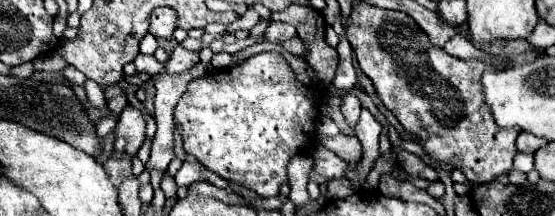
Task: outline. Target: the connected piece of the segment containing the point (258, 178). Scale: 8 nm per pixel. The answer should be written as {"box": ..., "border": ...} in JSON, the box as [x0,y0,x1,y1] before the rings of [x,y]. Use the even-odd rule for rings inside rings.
{"box":[174,52,320,198],"border":[[[260,52],[230,70],[210,70],[204,76],[194,78],[174,108],[174,124],[180,126],[184,152],[194,156],[206,170],[228,182],[254,190],[260,198],[278,196],[280,184],[288,182],[288,160],[296,154],[306,154],[306,150],[316,146],[316,134],[312,132],[320,104],[308,100],[304,88],[306,86],[298,82],[292,68],[278,52]]]}

